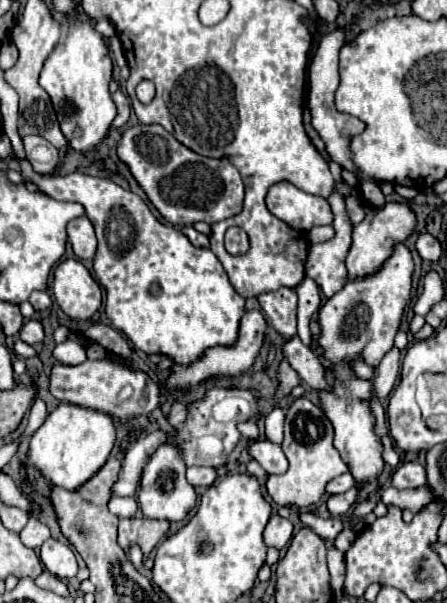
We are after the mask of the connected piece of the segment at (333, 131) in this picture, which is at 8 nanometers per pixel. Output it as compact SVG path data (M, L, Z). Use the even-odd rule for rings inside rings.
M334 27L332 31L328 31L326 35L322 35L322 41L312 57L312 63L310 63L310 89L308 89L308 107L310 107L310 113L312 113L312 127L318 131L320 139L324 141L326 145L326 151L328 155L332 157L332 161L340 163L344 169L350 169L354 173L358 173L358 169L354 167L354 163L350 161L350 151L348 151L348 143L350 143L350 137L362 133L366 129L366 123L360 121L360 119L354 119L350 115L344 115L344 113L338 113L334 109L334 93L338 89L338 51L340 47L344 45L344 39L348 35L348 29L346 27Z

